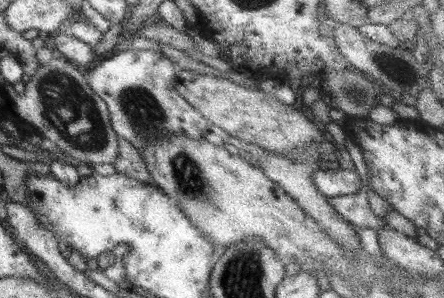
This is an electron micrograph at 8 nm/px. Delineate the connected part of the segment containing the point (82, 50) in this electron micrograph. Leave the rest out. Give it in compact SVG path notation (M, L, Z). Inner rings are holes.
M54 33L48 37L49 46L51 46L56 54L67 58L70 62L80 66L81 70L85 70L87 65L95 61L96 53L87 43L76 39L66 33Z

